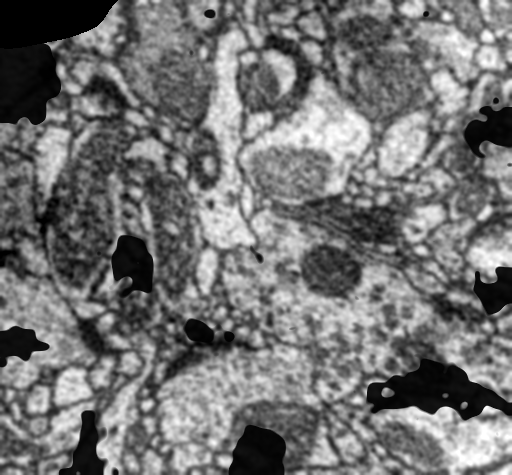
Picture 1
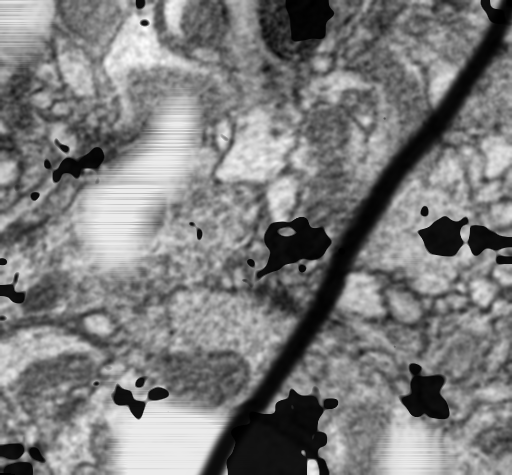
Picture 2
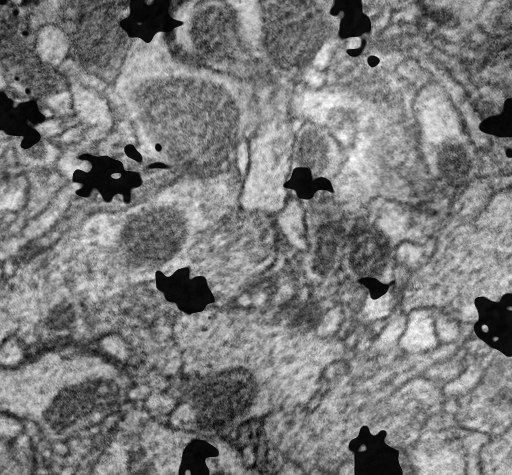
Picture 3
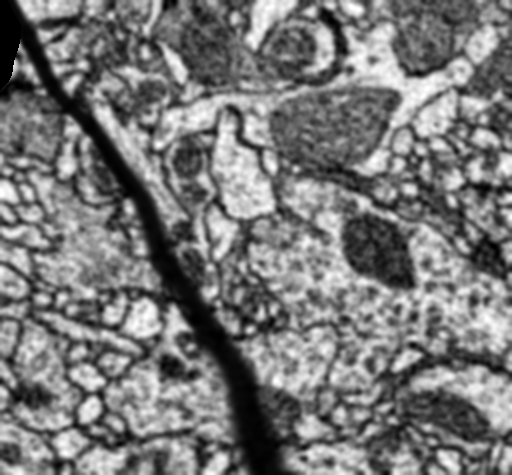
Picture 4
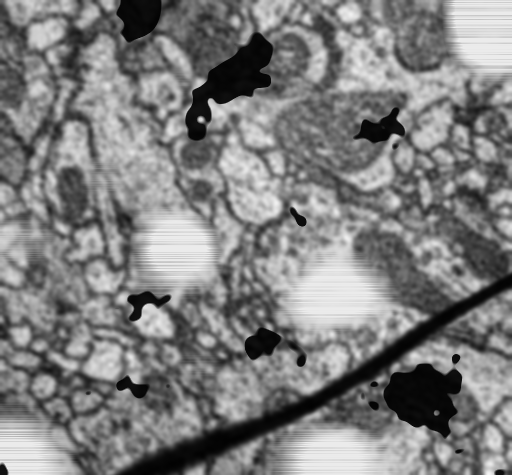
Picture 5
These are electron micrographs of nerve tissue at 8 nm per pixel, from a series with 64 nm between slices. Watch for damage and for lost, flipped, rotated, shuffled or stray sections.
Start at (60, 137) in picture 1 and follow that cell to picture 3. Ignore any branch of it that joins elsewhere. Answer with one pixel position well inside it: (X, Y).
(446, 146)

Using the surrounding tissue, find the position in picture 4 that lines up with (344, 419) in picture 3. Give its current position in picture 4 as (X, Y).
(211, 396)

